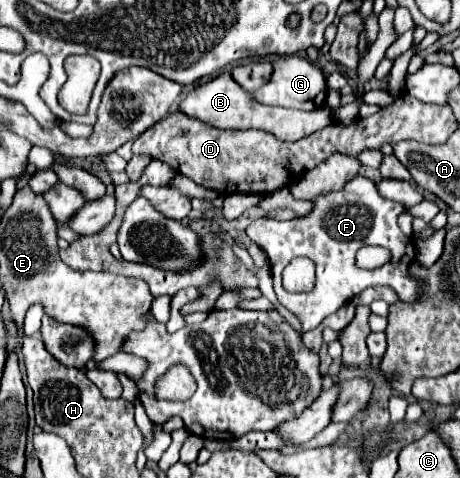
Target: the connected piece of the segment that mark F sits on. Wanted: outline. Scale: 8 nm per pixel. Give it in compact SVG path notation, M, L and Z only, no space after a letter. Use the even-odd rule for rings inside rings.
M356 175L344 189L322 193L312 199L312 211L290 219L278 221L270 217L260 217L246 227L246 235L266 253L270 261L270 271L274 279L274 291L278 303L292 311L300 323L302 331L312 331L320 325L324 317L338 311L342 305L352 301L354 295L362 293L372 285L392 287L402 301L418 299L418 283L408 275L408 265L414 259L412 239L404 237L398 227L398 217L404 213L404 205L396 201L382 199L376 191L374 181ZM364 245L386 247L392 257L380 269L364 271L354 263L354 255ZM294 257L308 257L316 265L316 287L310 293L288 293L282 287L282 269Z

